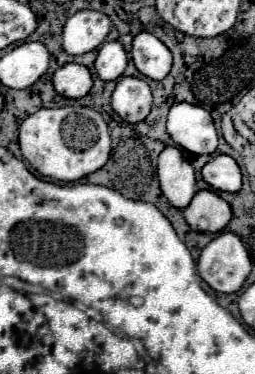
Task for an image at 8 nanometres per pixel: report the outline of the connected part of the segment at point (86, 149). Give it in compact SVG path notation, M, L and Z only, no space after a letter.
M56 107L38 109L20 125L20 149L28 163L44 177L58 181L78 181L108 161L111 154L111 136L102 115L92 107Z

